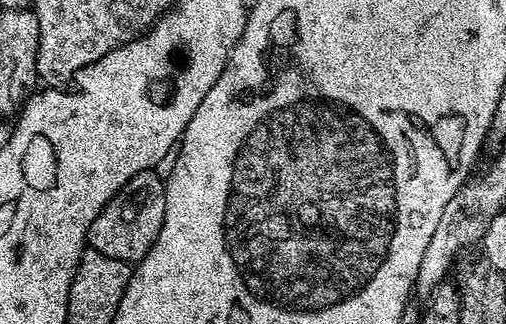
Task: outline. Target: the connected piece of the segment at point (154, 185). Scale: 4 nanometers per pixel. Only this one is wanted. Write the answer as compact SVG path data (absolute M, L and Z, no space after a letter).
M158 171L139 172L113 199L107 203L93 218L87 231L87 244L94 251L105 254L109 258L138 262L149 254L153 242L157 242L157 234L161 234L161 222L165 222L165 194L167 185L164 177L158 176Z

